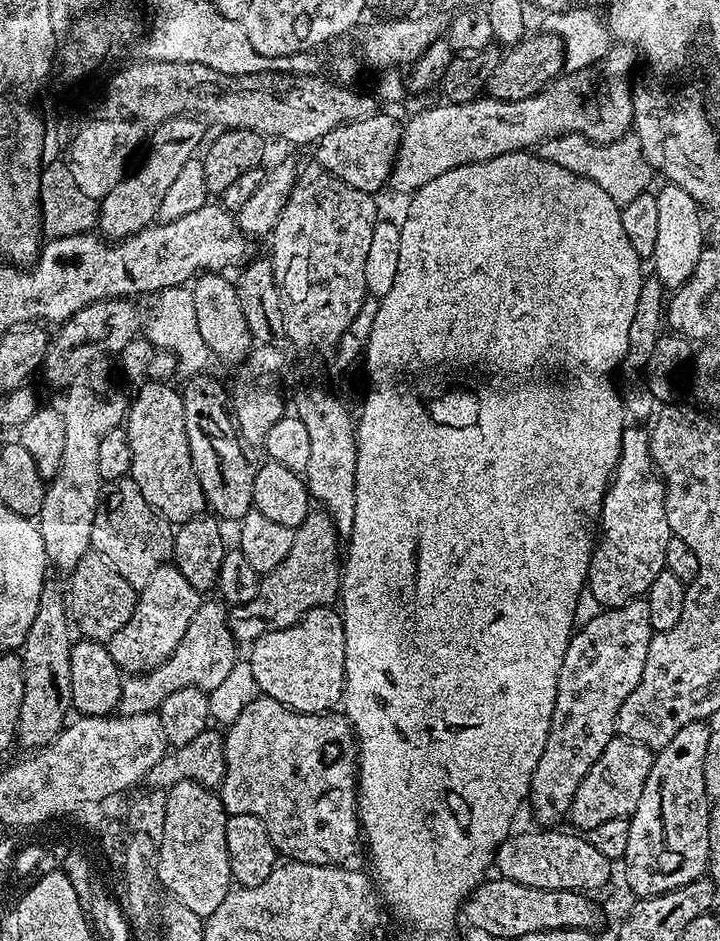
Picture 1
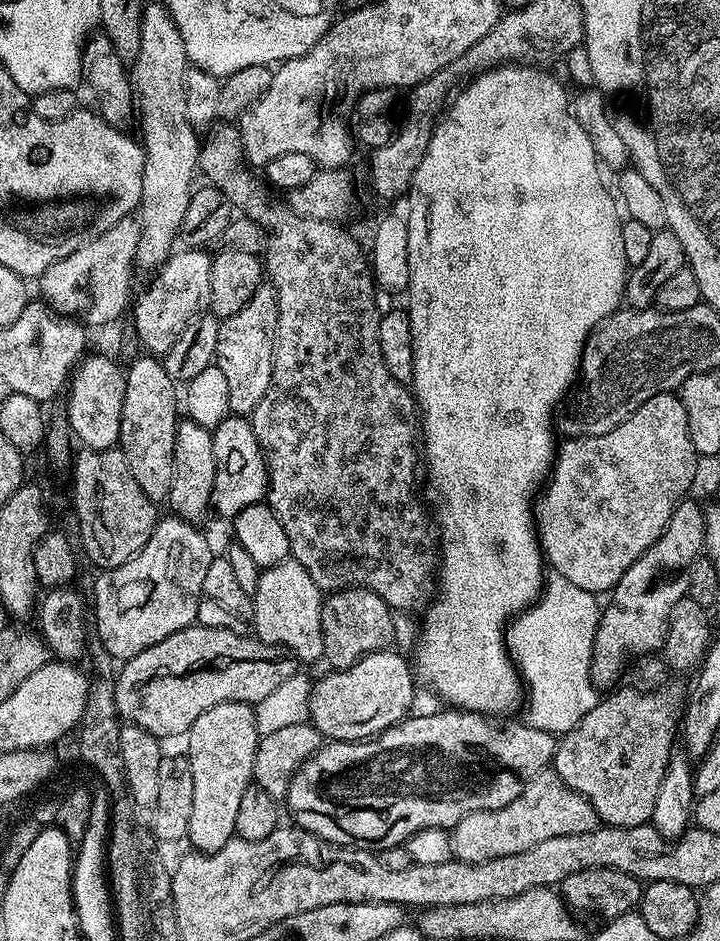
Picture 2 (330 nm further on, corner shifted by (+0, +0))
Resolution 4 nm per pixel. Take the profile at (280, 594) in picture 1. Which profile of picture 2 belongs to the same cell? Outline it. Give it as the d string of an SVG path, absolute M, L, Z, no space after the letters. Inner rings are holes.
M197 622L189 628L183 628L170 634L170 638L162 638L162 642L158 642L154 646L146 646L146 650L142 650L142 654L134 654L128 660L123 661L123 668L116 678L116 694L119 697L127 689L141 689L155 676L186 675L188 672L203 668L234 662L278 659L281 656L281 649L256 639L255 635L211 628Z

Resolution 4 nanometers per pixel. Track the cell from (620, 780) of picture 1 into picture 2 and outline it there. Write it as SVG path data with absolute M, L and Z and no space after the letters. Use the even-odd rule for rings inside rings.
M555 770L539 772L524 786L522 794L498 810L482 810L462 818L451 829L452 851L455 859L467 864L490 862L510 854L522 854L546 838L558 838L570 834L586 834L598 827L594 806L582 794L570 790Z

